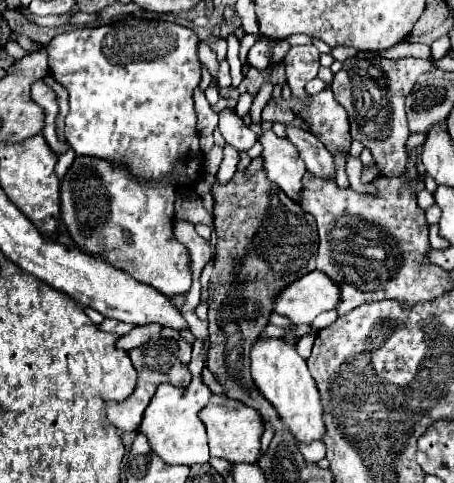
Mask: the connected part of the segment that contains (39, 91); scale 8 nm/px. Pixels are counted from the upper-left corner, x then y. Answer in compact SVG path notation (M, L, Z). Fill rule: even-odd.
M41 80L33 84L31 94L33 94L33 100L35 100L41 108L43 108L43 104L57 104L57 100L55 100L55 92L53 92L49 86L45 86Z

